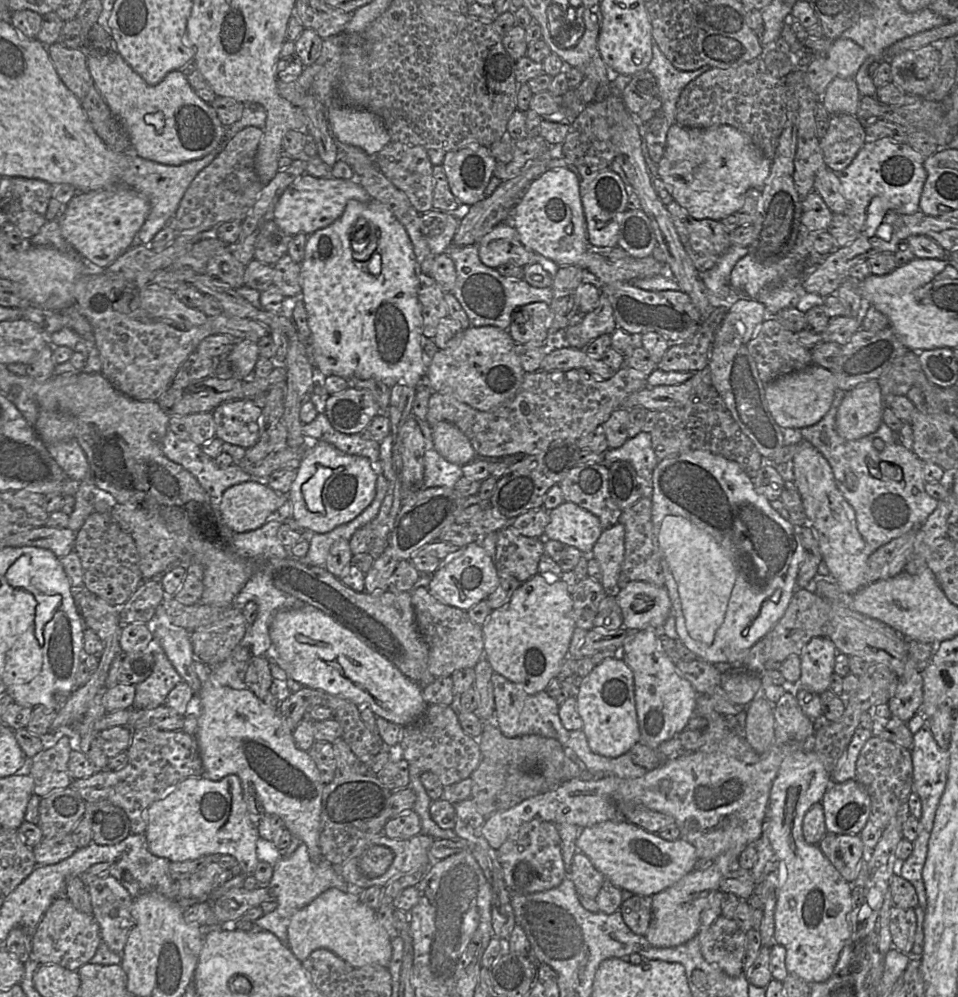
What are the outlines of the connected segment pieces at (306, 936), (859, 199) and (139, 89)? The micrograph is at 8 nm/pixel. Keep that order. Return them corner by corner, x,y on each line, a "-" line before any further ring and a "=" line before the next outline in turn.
337,888
327,889
292,915
286,945
301,962
320,948
330,950
356,968
367,965
388,967
392,957
391,939
379,923
375,910
=
880,138
865,142
849,166
837,173
847,201
845,214
860,234
867,219
868,206
874,198
882,199
887,212
911,215
919,211
921,193
927,179
923,166
925,159
907,143
=
86,49
87,67
94,87
99,91
111,112
127,131
131,149
141,158
168,166
179,166
200,159
224,146
225,126
210,104
202,100
180,70
169,72
157,85
149,85
115,50

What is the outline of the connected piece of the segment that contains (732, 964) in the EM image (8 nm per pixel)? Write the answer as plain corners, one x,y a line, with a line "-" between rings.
720,915
709,927
700,928
697,938
701,953
708,963
717,964
730,977
743,973
746,932
733,919

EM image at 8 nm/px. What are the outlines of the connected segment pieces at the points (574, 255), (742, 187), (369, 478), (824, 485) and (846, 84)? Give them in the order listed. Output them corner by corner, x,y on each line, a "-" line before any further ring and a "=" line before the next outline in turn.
565,167
547,170
529,185
513,208
510,224
516,229
519,240
527,249
557,266
578,266
588,270
603,284
615,281
631,283
636,279
662,274
665,270
665,265
653,255
645,258
627,257
616,262
608,262
602,257
588,241
579,177
=
674,123
668,130
666,146
657,164
658,177
670,188
672,198
696,220
721,221
744,204
749,189
762,189
770,174
772,161
766,158
751,137
730,125
690,128
=
311,441
313,444
307,448
306,453
301,460
299,467
296,470
296,477
292,482
290,491
288,493
289,501
293,507
293,516
292,518
299,524
299,526
308,532
311,533
327,533
336,528
337,526
346,524
360,515
373,501
376,495
376,481
377,481
377,473
374,470
370,460
368,458
357,456
357,455
349,455
346,454
339,449
337,449
334,445
325,442
325,441
=
808,441
797,444
797,452
792,459
794,479
802,499
807,517
807,525
818,541
822,560
825,562
832,580
841,590
855,593
866,587
867,560
872,554
859,533
855,511
837,488
831,466
823,455
=
835,77
821,98
828,113
856,116
861,95
854,78

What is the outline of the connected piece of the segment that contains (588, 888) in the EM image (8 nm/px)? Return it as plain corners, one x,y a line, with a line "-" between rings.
578,850
573,856
569,878
572,880
579,896
594,900
606,879
595,868
590,859

